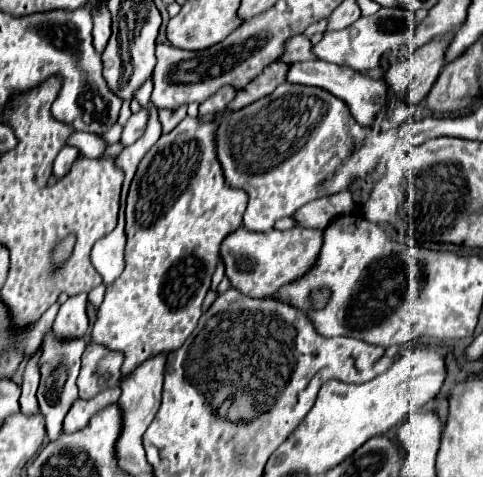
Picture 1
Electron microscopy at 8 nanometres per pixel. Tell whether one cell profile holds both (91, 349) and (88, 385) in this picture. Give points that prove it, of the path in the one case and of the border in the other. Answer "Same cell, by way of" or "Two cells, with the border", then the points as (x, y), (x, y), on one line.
Same cell, by way of (87, 384)

